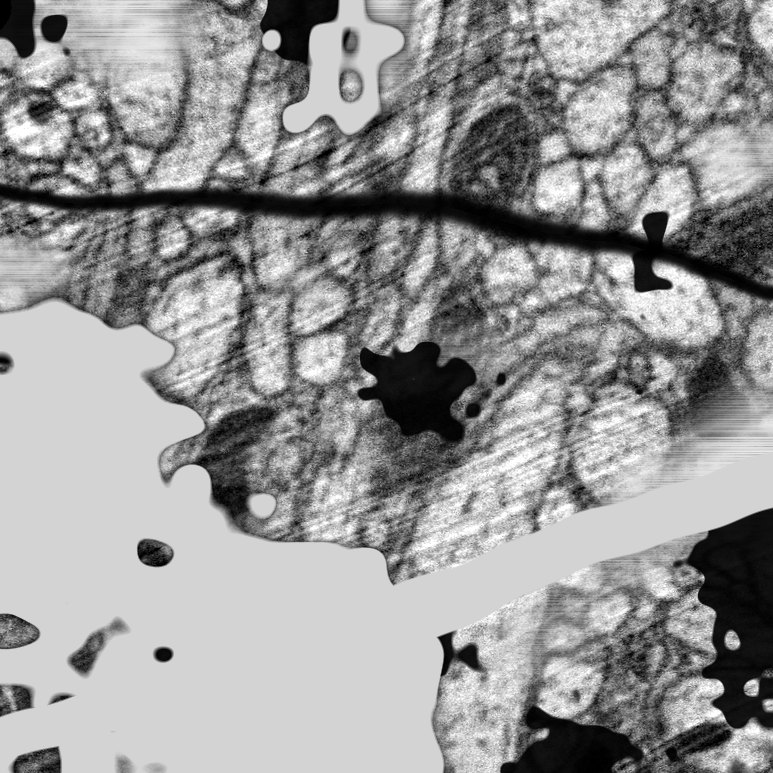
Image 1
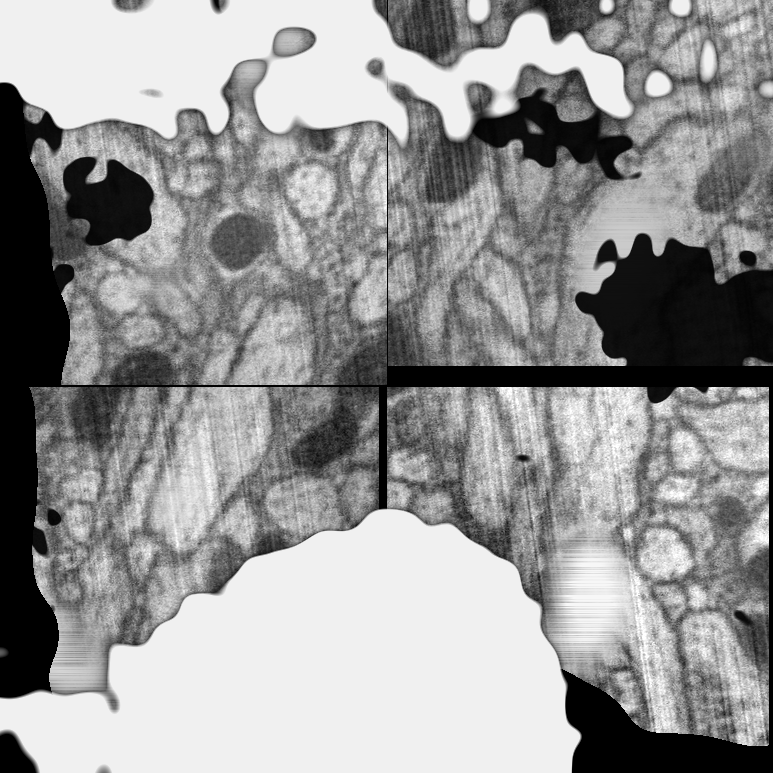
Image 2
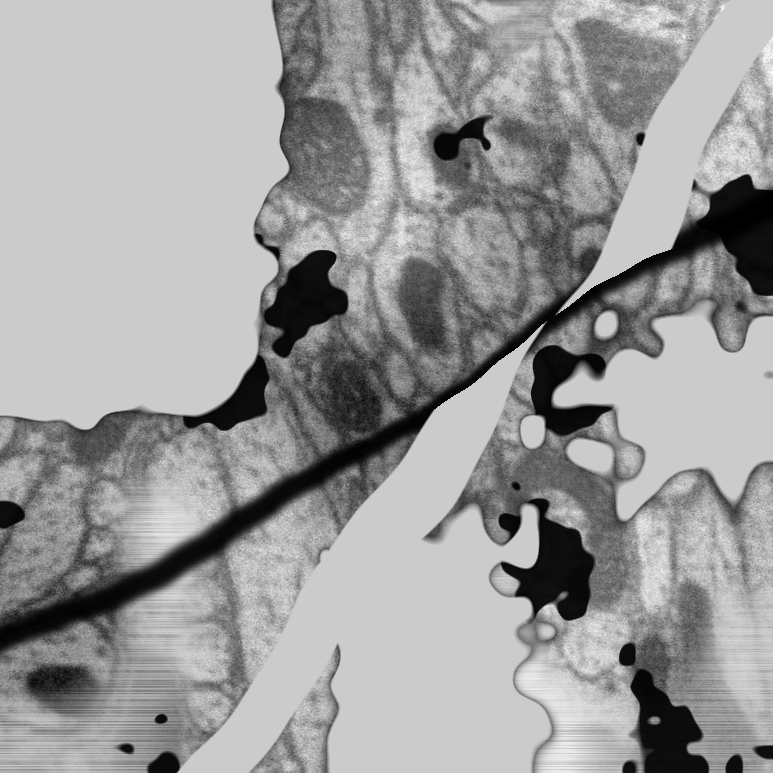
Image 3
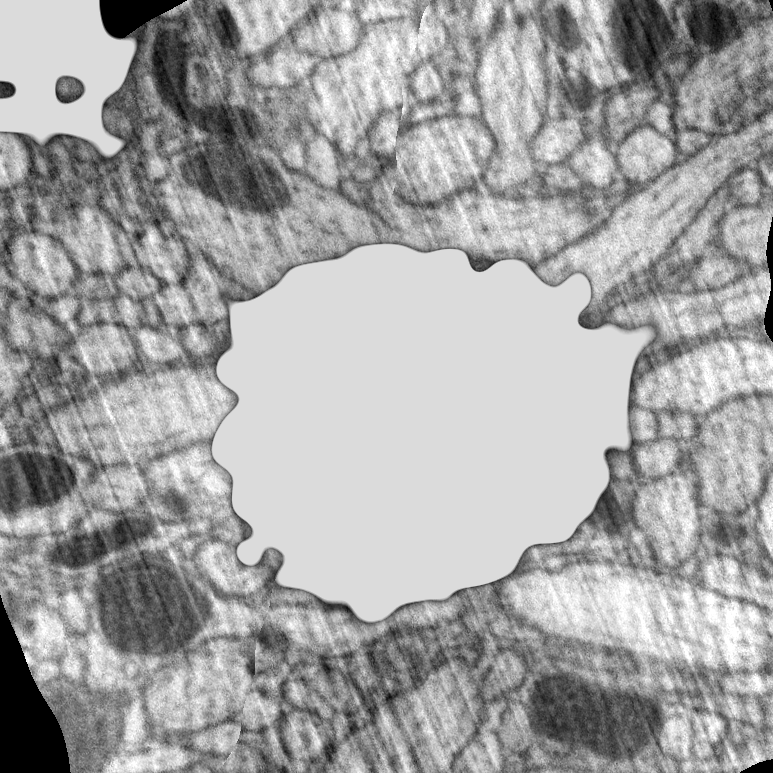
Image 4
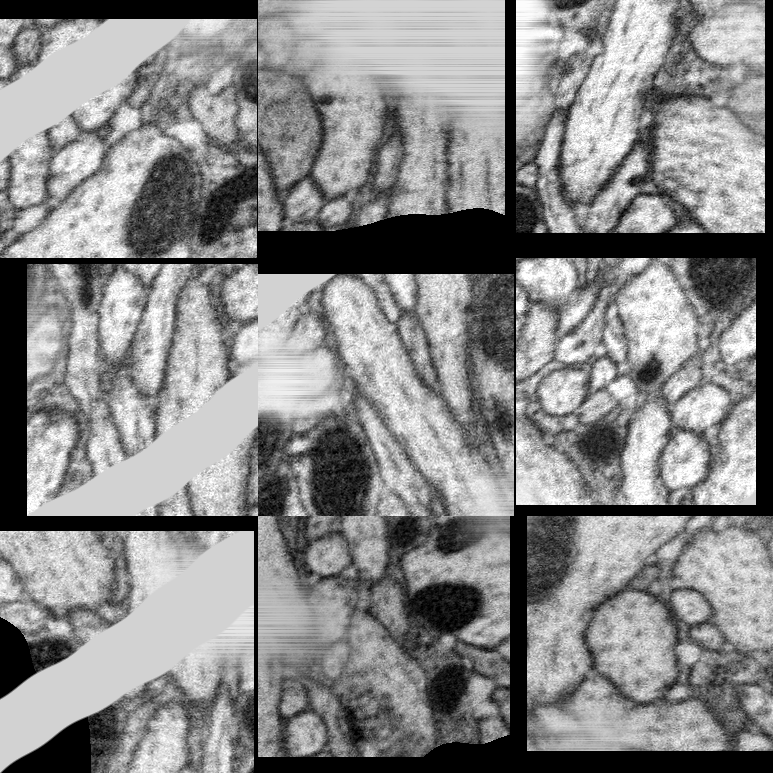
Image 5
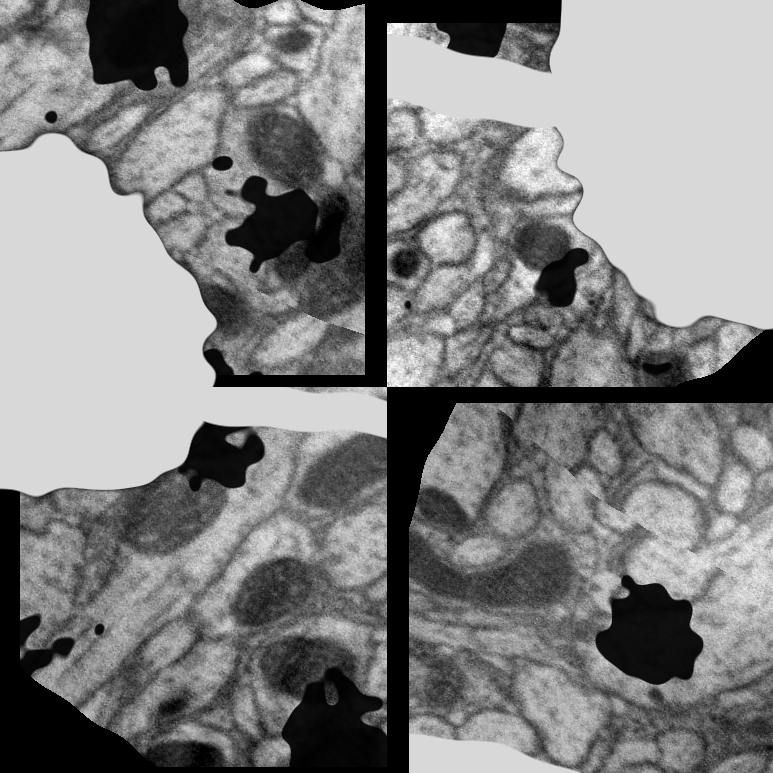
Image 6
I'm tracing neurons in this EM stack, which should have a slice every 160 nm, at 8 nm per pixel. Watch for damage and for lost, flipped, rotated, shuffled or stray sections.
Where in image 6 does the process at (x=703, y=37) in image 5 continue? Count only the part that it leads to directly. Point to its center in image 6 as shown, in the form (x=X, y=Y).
(x=231, y=251)

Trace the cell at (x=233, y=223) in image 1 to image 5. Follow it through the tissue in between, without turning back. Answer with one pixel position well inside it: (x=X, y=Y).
(x=686, y=460)

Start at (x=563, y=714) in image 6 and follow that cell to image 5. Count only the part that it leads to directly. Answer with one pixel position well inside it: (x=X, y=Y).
(x=30, y=154)

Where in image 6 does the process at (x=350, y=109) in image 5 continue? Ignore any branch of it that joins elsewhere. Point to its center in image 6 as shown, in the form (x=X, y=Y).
(x=183, y=139)

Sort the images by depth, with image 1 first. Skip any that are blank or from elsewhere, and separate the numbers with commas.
1, 3, 6, 2, 4, 5

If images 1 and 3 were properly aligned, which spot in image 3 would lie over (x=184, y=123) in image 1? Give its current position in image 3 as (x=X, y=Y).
(x=697, y=200)

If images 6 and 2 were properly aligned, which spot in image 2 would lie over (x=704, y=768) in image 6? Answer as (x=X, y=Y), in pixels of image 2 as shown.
(x=545, y=178)

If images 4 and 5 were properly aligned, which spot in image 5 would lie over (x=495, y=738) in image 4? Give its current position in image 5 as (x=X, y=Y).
(x=13, y=589)

